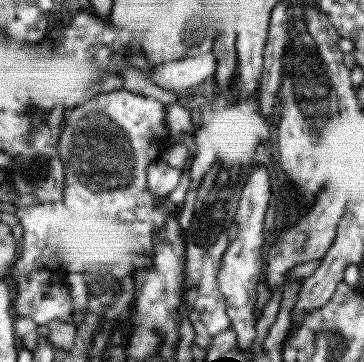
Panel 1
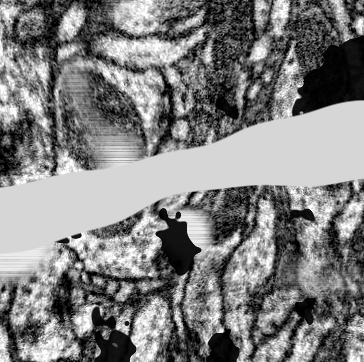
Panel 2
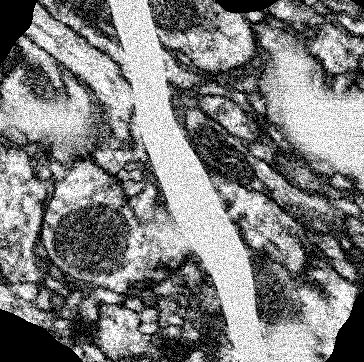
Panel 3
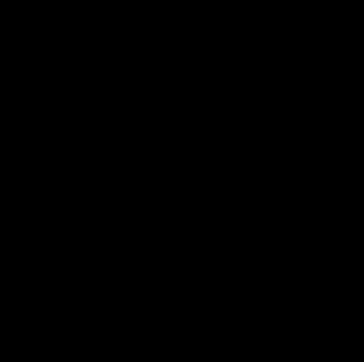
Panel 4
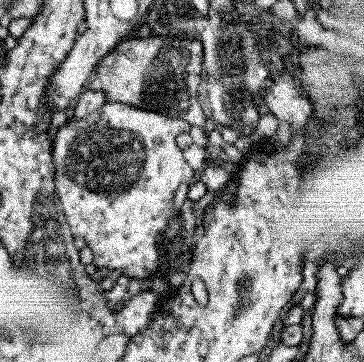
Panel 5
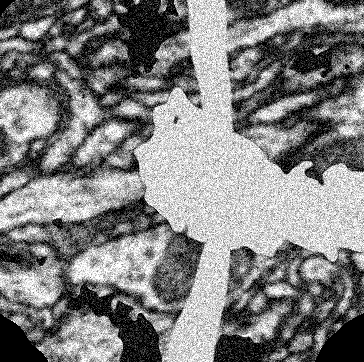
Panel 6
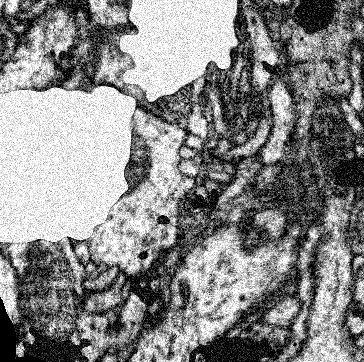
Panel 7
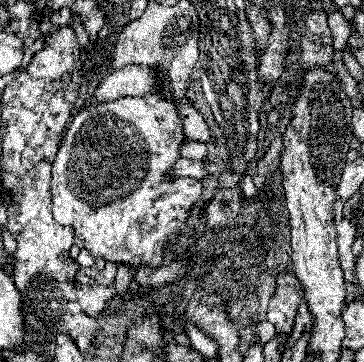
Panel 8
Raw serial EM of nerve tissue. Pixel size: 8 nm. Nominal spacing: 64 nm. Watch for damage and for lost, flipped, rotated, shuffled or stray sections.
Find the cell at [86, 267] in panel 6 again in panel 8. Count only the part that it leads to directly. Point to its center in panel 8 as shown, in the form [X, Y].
[106, 172]

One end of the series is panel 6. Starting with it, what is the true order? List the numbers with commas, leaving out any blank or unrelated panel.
6, 3, 1, 2, 8, 7, 5

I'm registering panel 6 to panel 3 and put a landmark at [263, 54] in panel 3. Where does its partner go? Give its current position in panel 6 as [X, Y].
[67, 74]

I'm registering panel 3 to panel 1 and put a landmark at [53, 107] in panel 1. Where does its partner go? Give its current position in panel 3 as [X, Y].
[33, 266]

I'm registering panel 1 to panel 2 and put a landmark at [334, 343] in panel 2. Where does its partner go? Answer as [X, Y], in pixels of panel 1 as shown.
[322, 319]

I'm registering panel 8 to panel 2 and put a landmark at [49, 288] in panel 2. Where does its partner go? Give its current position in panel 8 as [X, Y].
[50, 260]

